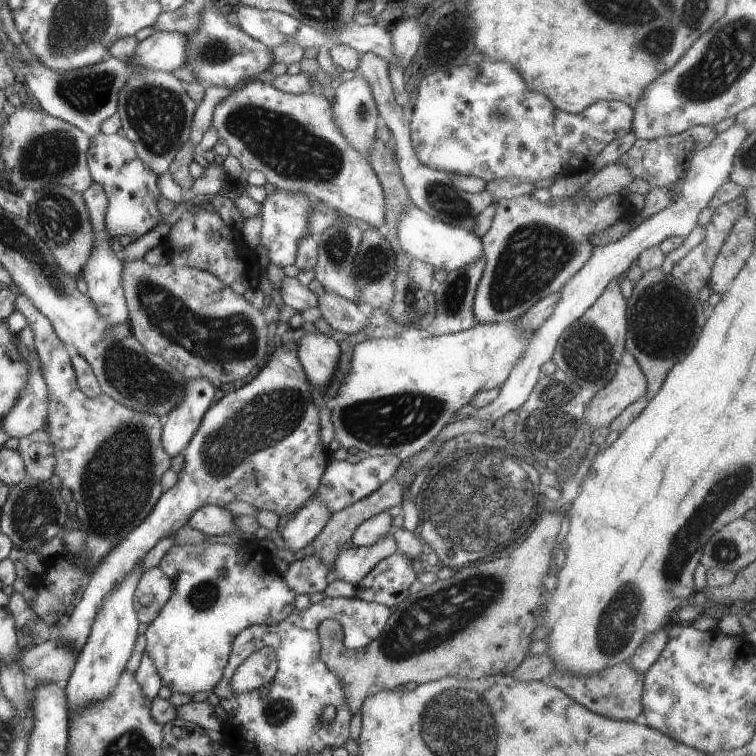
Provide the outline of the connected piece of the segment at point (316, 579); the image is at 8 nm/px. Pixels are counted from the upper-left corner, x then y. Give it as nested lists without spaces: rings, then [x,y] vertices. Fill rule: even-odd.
[[[315,554],[289,564],[289,568],[281,575],[281,580],[295,592],[301,594],[317,594],[326,588],[325,575],[327,568],[319,562]]]

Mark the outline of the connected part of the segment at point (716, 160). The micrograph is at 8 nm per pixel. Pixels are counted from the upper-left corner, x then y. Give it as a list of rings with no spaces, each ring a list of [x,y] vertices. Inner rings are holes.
[[[739,124],[729,126],[723,132],[717,133],[710,146],[691,155],[686,168],[685,176],[678,185],[680,188],[677,198],[673,200],[664,210],[653,214],[653,216],[643,220],[633,230],[630,229],[623,238],[615,240],[602,246],[597,246],[591,250],[591,254],[583,267],[560,288],[559,299],[553,306],[553,312],[545,318],[545,321],[531,334],[527,348],[521,354],[521,360],[509,370],[507,378],[499,386],[499,393],[495,399],[487,406],[479,408],[471,414],[473,419],[491,420],[493,423],[497,418],[501,418],[516,410],[525,401],[525,398],[535,386],[536,381],[541,377],[540,369],[545,362],[552,359],[557,340],[561,332],[576,320],[597,300],[603,292],[603,288],[613,279],[625,275],[629,266],[632,265],[639,254],[654,245],[659,245],[666,237],[675,235],[683,240],[696,226],[697,216],[703,208],[709,204],[709,200],[715,194],[715,190],[728,180],[731,170],[733,170],[733,158],[741,142],[748,136],[747,130]]]

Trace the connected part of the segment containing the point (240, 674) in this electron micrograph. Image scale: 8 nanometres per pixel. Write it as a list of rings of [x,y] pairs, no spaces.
[[[263,647],[247,656],[233,672],[229,688],[233,694],[251,692],[269,683],[276,674],[277,660],[271,648]]]

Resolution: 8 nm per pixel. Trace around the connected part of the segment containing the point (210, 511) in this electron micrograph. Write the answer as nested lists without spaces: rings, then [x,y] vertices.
[[[204,505],[195,510],[186,523],[201,535],[222,535],[235,531],[233,515],[223,507]]]

